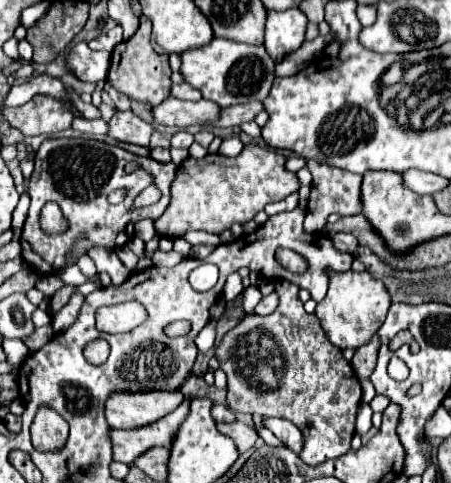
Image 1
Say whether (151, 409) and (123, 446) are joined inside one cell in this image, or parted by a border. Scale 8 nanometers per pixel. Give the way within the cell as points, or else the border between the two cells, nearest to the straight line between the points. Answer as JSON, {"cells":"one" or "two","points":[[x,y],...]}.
{"cells":"two","points":[[111,429],[130,430],[153,425],[161,421],[166,415],[173,413],[174,409],[177,409],[184,399]]}

